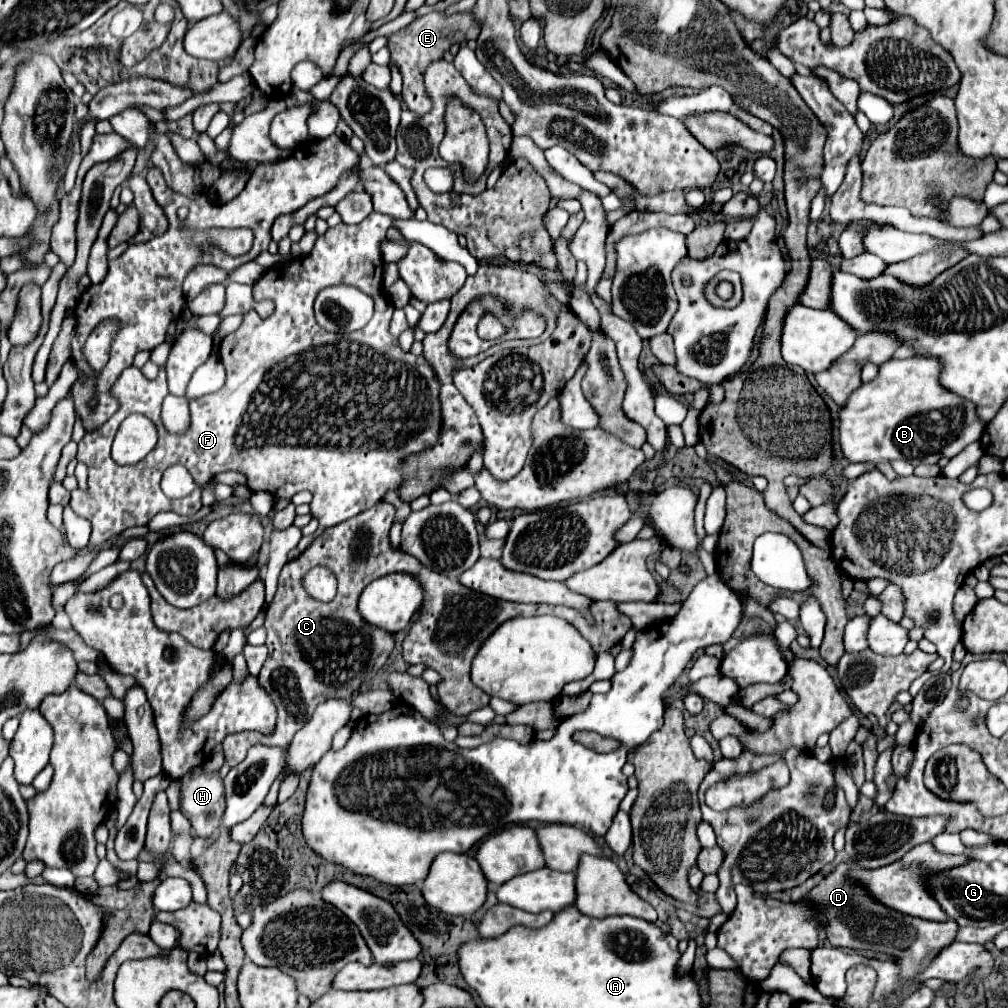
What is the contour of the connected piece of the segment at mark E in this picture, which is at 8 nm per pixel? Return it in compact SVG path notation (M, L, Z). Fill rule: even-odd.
M432 12L422 18L416 18L406 28L388 36L390 66L396 66L402 74L402 100L406 102L406 106L412 112L426 114L432 110L432 100L428 98L426 88L424 88L424 72L426 72L428 64L442 60L444 52L450 50L452 44L476 40L478 34L480 34L480 22L474 20L472 12L460 12L460 14L452 14L452 16Z

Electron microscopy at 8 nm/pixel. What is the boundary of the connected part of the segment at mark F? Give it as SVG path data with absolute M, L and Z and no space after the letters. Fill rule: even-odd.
M372 212L364 222L356 224L356 226L338 224L338 226L334 226L334 228L328 228L326 234L318 236L318 240L316 240L316 244L314 244L314 248L312 248L312 252L310 252L308 256L304 256L304 258L292 258L292 260L280 262L280 264L276 264L274 268L266 270L266 274L254 284L254 292L252 292L252 294L254 294L254 300L256 300L256 302L260 302L260 300L264 300L264 298L272 298L272 300L276 302L276 312L274 312L268 320L260 320L254 310L246 312L242 326L240 326L236 332L228 334L228 336L222 340L222 344L220 344L220 358L222 358L222 362L224 362L224 366L226 366L226 386L222 386L222 388L220 388L218 392L214 392L214 394L206 394L206 396L200 396L200 398L196 398L196 400L190 400L190 428L188 428L184 434L170 434L170 432L162 426L160 408L162 408L162 400L168 396L166 370L164 370L164 366L160 368L160 374L158 374L154 380L144 378L144 374L142 374L136 366L130 366L130 368L126 368L126 372L122 372L122 376L118 378L118 384L114 384L114 396L116 396L118 402L120 402L120 410L118 410L108 422L104 422L104 426L96 428L96 430L92 430L92 432L86 432L84 438L80 440L80 444L78 444L78 460L88 466L88 488L86 488L86 490L74 490L74 492L72 492L72 502L70 502L70 506L72 506L72 510L74 510L78 516L84 516L84 518L88 518L88 520L92 522L92 528L94 528L94 530L92 530L92 538L90 538L90 548L102 546L106 540L110 540L112 536L124 532L126 528L148 524L158 512L164 512L164 510L170 510L170 512L176 512L176 514L194 514L194 512L198 512L200 506L202 506L202 489L216 474L226 472L226 470L244 472L244 474L248 476L248 488L252 488L252 490L266 490L266 492L270 492L270 494L274 496L276 502L282 500L282 498L292 498L294 492L300 492L300 490L304 490L304 488L314 494L312 504L310 504L310 514L312 514L314 518L318 518L319 527L312 535L312 538L300 540L296 547L300 551L306 550L306 548L320 536L320 532L324 532L326 528L330 528L330 526L342 522L342 520L348 518L348 516L356 516L356 514L360 514L360 512L372 508L374 504L378 504L380 500L384 500L384 496L386 496L388 490L398 490L398 488L402 486L402 474L400 474L400 470L402 470L402 464L406 462L406 458L412 456L412 454L424 452L424 450L428 450L428 448L432 448L432 446L436 444L436 440L438 440L438 436L440 436L440 428L442 428L442 408L440 408L440 398L438 398L438 396L440 396L440 382L438 382L438 378L436 378L436 374L434 374L430 362L424 360L424 356L414 356L412 352L406 352L406 360L396 360L396 356L394 356L394 352L396 352L400 346L398 346L398 338L394 338L394 336L390 334L390 330L388 330L388 324L390 324L390 318L392 318L392 312L394 312L394 304L392 304L392 300L390 300L386 294L382 294L384 262L382 262L382 254L380 254L380 242L386 238L386 230L390 228L390 224L392 224L392 218L386 216L386 214L380 214L380 212ZM342 282L346 282L346 284L350 284L350 286L356 286L356 288L360 288L362 292L368 292L368 294L376 300L376 312L374 312L372 320L366 324L366 328L356 330L356 332L350 332L350 334L332 334L332 332L326 332L326 330L322 330L322 328L318 326L318 322L314 320L312 304L314 304L316 294L318 294L322 288L334 286L334 284L342 284ZM130 412L140 412L140 414L148 416L148 418L156 424L156 428L158 428L158 444L156 444L156 448L154 448L144 460L140 460L136 466L120 466L120 464L116 464L116 462L112 460L112 456L110 456L110 446L112 446L114 434L116 434L116 430L118 430L118 424L120 424ZM172 464L184 464L184 466L190 470L192 478L194 478L197 489L194 490L188 498L172 500L172 498L168 498L168 496L162 496L160 480L162 480L164 470L166 470L168 466L172 466Z

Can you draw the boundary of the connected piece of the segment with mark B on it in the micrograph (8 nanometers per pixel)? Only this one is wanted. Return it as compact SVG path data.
M930 358L882 364L874 380L850 394L838 412L838 420L838 442L848 462L906 460L914 466L938 462L943 468L949 462L947 458L978 442L984 432L978 416L974 416L974 406L938 384L938 360Z

